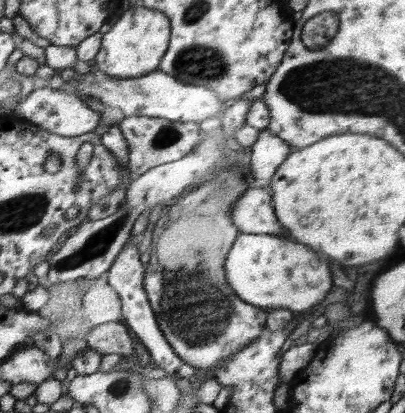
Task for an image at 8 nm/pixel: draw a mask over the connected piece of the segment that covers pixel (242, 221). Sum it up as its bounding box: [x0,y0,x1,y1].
[232,187,286,234]

